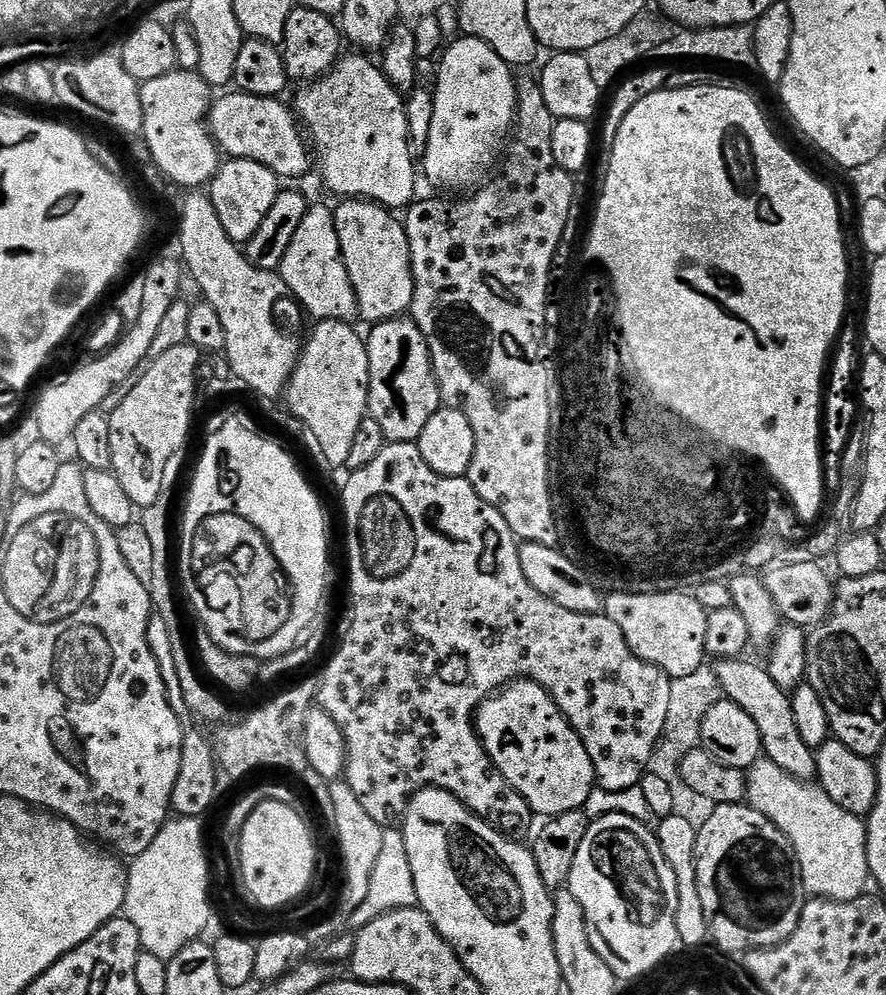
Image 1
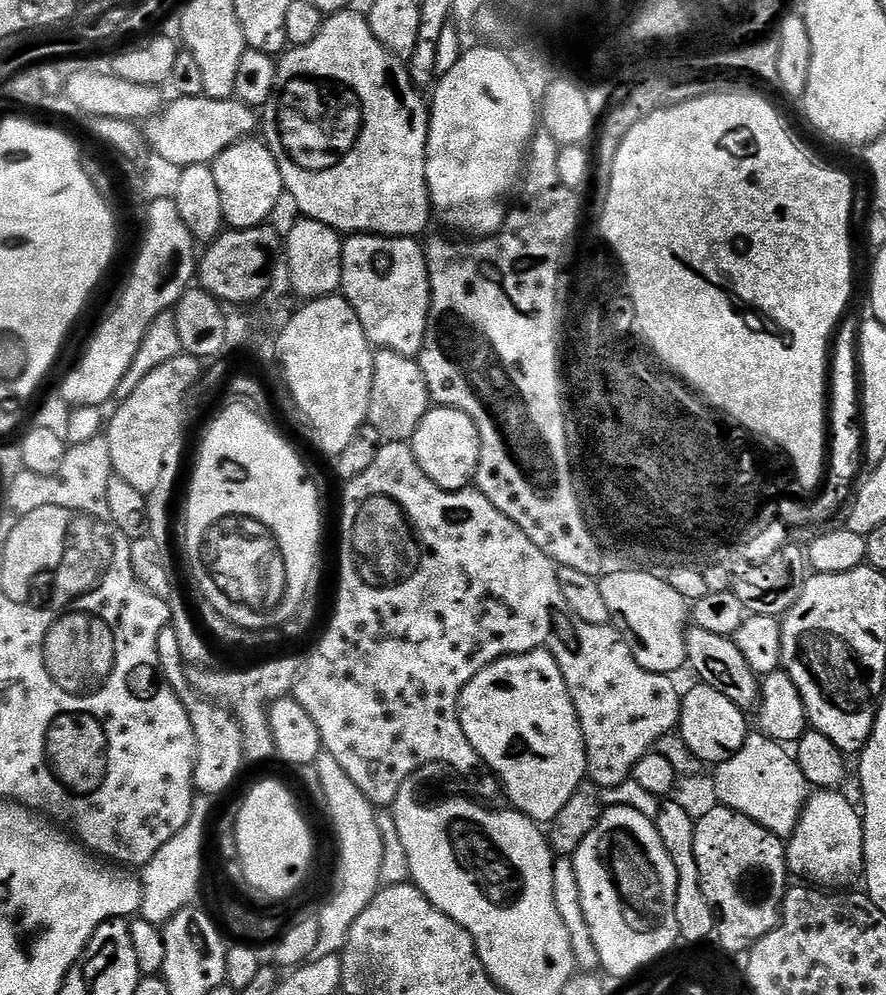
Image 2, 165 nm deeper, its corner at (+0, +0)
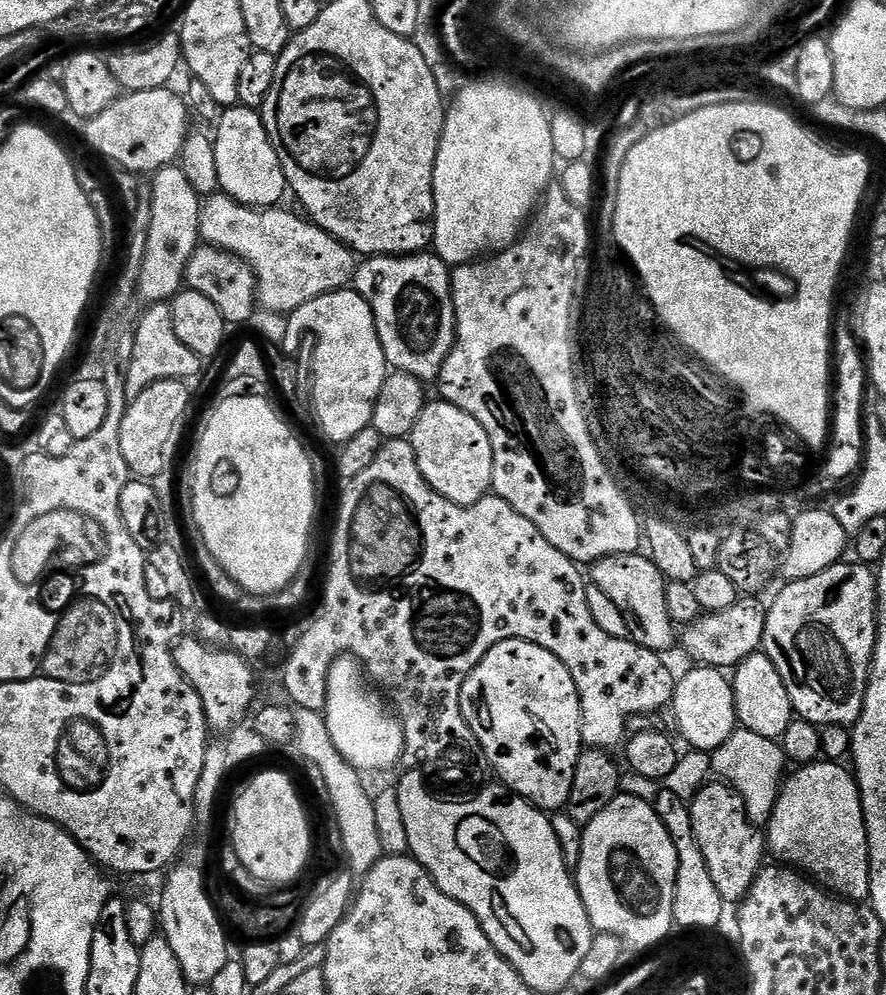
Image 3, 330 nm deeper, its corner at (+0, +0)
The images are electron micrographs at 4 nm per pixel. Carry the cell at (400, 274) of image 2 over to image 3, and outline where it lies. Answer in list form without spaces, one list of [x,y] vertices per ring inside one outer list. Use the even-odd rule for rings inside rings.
[[[435,254],[370,256],[354,273],[354,290],[372,307],[389,365],[419,380],[435,381],[456,341],[449,265]]]

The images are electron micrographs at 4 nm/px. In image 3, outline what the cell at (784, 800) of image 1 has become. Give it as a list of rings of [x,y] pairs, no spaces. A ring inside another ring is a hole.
[[[737,727],[730,738],[726,738],[726,742],[711,753],[711,771],[720,775],[717,777],[740,795],[748,821],[757,826],[767,825],[772,817],[780,796],[780,785],[786,776],[784,768],[784,750],[777,741],[762,738],[762,734],[754,734],[742,727]]]

